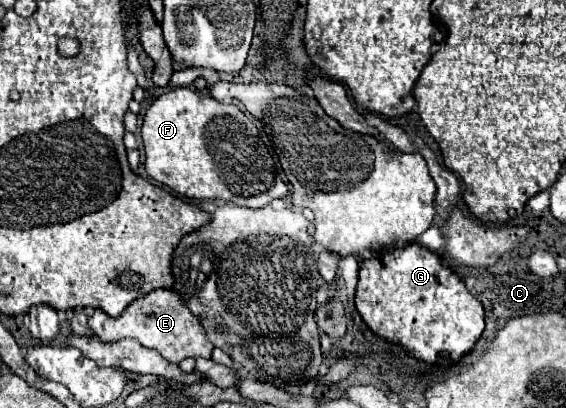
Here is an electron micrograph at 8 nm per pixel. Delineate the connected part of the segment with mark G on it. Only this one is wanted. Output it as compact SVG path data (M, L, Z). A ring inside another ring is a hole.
M417 242L359 260L355 306L377 336L405 346L427 364L457 362L475 346L485 328L481 302L439 254Z

